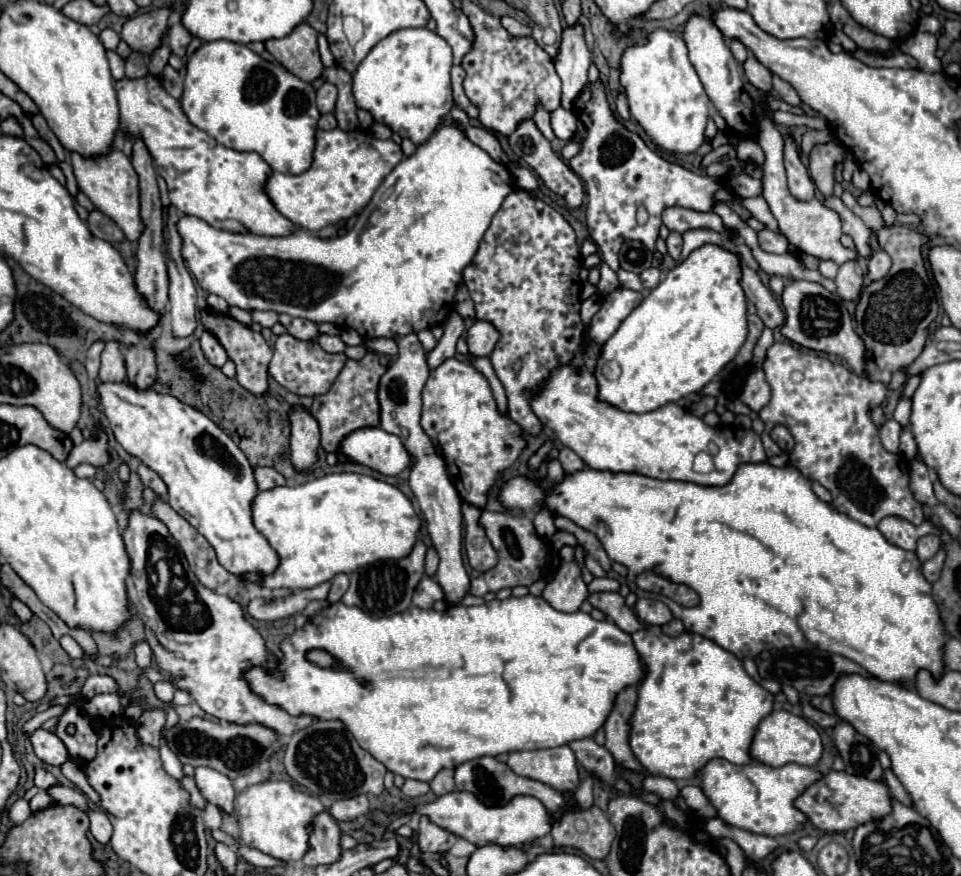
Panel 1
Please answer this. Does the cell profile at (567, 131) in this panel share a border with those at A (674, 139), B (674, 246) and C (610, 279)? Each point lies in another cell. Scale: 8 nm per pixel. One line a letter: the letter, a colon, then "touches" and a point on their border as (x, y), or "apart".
A: apart
B: apart
C: apart

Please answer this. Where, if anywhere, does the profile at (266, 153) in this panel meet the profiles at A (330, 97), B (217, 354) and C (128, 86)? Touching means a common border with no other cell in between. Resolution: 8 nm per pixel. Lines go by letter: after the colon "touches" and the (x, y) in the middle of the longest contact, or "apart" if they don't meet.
A: touches (316, 104)
B: apart
C: touches (221, 143)

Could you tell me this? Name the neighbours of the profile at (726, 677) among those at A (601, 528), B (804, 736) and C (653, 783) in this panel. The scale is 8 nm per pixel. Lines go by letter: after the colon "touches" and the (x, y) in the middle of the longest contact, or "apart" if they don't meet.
A: touches (714, 643)
B: touches (755, 731)
C: touches (662, 776)

